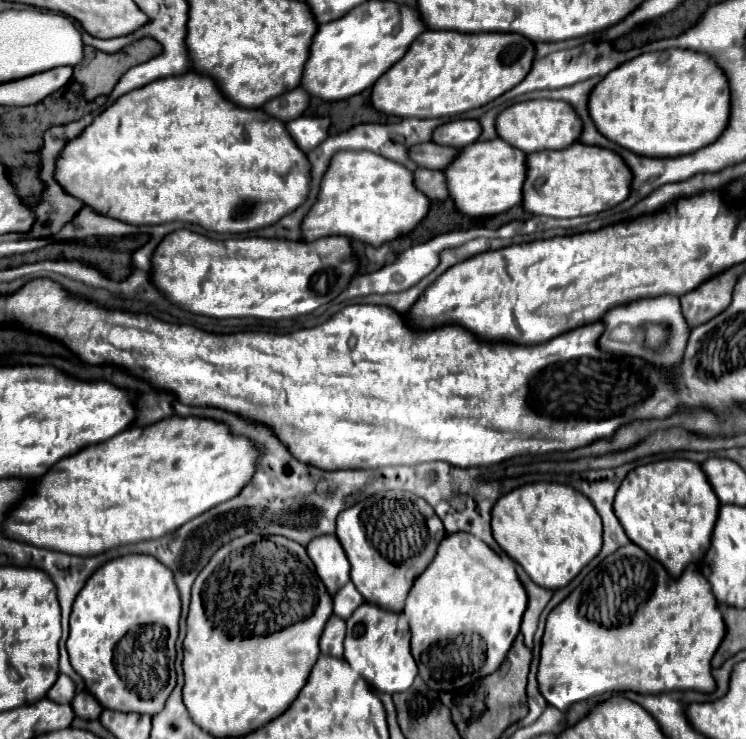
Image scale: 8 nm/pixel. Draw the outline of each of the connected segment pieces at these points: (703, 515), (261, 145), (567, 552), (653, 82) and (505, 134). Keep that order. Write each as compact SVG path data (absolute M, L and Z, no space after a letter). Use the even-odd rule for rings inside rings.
M666 458L666 460L650 462L644 466L636 466L634 470L628 472L628 476L624 478L624 484L620 484L614 500L614 512L626 536L632 542L636 542L644 552L648 552L652 558L660 560L672 578L680 578L682 570L690 562L704 558L704 554L708 552L718 508L720 508L720 502L712 486L708 484L708 478L704 476L700 464L684 458Z
M186 72L180 76L154 80L152 84L146 84L144 88L136 88L136 90L120 96L110 108L106 108L102 114L98 114L92 120L92 124L82 130L80 136L70 140L62 148L62 154L56 158L56 164L54 164L54 176L56 176L54 180L64 188L64 192L68 192L70 196L76 196L84 206L90 206L94 212L112 216L126 224L142 226L142 224L186 222L186 224L196 224L196 226L202 226L202 228L206 228L210 232L218 232L218 234L242 234L248 230L258 230L262 226L270 226L270 224L278 222L282 216L286 216L288 212L296 210L308 194L308 168L310 168L308 158L304 156L304 152L300 152L296 148L294 140L290 140L288 132L284 130L284 122L280 122L272 116L264 116L264 112L260 112L260 110L246 110L246 108L232 106L232 102L224 100L222 92L218 90L216 82L212 82L212 78L200 76L196 72Z
M534 482L504 494L492 508L492 536L542 588L564 588L602 548L602 520L592 502L564 484Z
M670 48L640 54L608 72L588 96L588 114L610 142L650 158L668 158L708 146L726 128L730 92L724 72L706 56Z
M530 100L518 102L502 110L496 118L496 134L500 140L512 144L514 148L530 154L540 150L562 150L576 142L580 136L580 122L568 104L556 100Z

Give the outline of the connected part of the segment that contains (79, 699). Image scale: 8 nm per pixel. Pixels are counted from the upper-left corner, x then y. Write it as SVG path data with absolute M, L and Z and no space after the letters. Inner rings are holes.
M78 692L72 700L72 710L78 718L98 720L98 716L102 712L102 706L98 704L98 700L90 692Z

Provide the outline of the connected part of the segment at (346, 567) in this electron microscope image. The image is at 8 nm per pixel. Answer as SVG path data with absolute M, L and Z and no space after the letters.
M318 536L306 550L330 596L350 582L350 564L336 536Z

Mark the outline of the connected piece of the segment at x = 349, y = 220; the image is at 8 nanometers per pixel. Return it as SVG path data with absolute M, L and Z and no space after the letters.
M338 152L320 182L314 206L302 220L302 240L346 236L364 244L380 246L408 234L428 212L428 198L414 188L412 172L402 164L384 160L372 152Z

